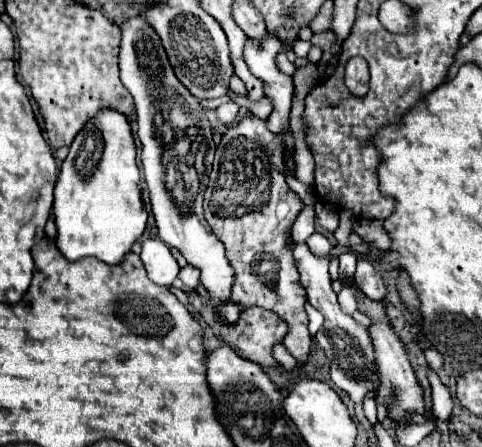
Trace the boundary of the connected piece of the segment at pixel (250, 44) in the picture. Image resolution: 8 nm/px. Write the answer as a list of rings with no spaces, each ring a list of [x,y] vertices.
[[[266,33],[260,41],[256,39],[248,39],[246,41],[246,49],[244,49],[244,57],[246,57],[246,65],[250,69],[250,73],[260,79],[264,83],[264,97],[268,97],[272,101],[272,113],[266,121],[268,129],[282,141],[282,149],[286,151],[286,143],[284,143],[284,133],[290,125],[290,103],[292,103],[292,77],[286,77],[286,73],[282,73],[276,67],[276,57],[278,53],[284,49],[282,41],[278,41],[278,37],[274,37],[272,33]]]

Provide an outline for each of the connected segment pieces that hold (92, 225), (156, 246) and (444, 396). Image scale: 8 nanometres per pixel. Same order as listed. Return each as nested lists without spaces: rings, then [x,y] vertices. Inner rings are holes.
[[[100,109],[94,115],[94,119],[90,119],[78,131],[78,137],[74,137],[70,145],[70,153],[64,159],[60,177],[56,181],[54,215],[58,227],[56,245],[62,251],[62,255],[70,261],[76,261],[86,255],[94,255],[96,259],[108,265],[118,265],[124,259],[124,255],[130,251],[132,243],[138,241],[138,237],[144,233],[148,215],[142,203],[140,171],[136,165],[136,145],[134,145],[128,117],[124,113],[118,113],[116,109]]]
[[[144,239],[142,241],[142,253],[140,259],[146,267],[148,277],[156,285],[166,285],[170,287],[174,279],[178,277],[178,263],[170,253],[170,247],[164,245],[160,239]]]
[[[429,366],[427,377],[428,381],[430,381],[430,387],[432,387],[432,411],[434,411],[434,415],[440,421],[444,421],[452,413],[452,397],[450,397],[450,391],[448,391],[446,385],[440,383],[438,375]]]

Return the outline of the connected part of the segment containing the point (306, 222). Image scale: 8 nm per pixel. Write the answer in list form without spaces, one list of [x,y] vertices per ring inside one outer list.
[[[304,205],[304,211],[296,217],[292,227],[294,241],[306,241],[314,233],[314,207]]]

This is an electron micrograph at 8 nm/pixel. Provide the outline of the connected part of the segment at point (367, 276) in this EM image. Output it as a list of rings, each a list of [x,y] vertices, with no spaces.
[[[358,259],[358,269],[356,269],[356,283],[358,287],[370,297],[370,299],[384,299],[386,287],[382,283],[382,277],[378,271],[368,263],[366,259]]]

